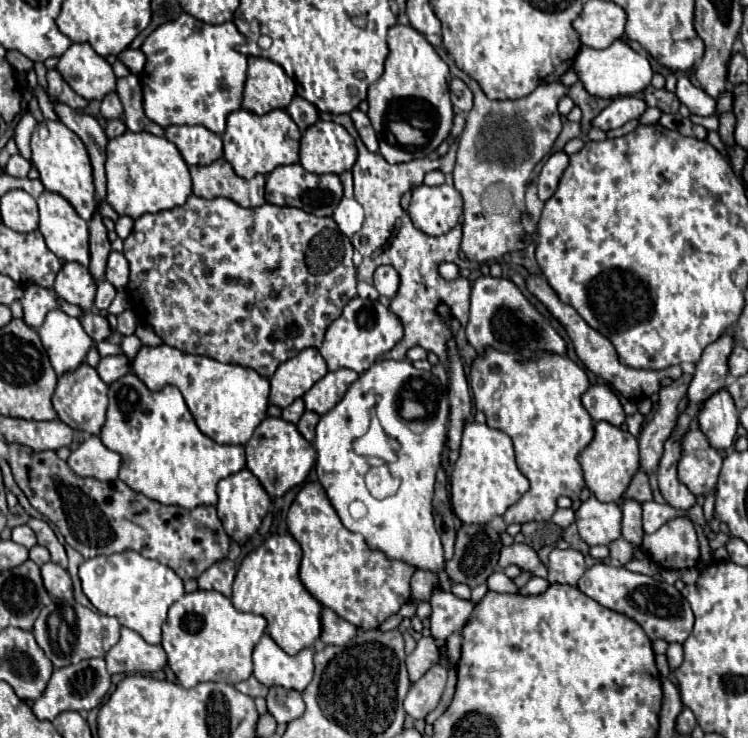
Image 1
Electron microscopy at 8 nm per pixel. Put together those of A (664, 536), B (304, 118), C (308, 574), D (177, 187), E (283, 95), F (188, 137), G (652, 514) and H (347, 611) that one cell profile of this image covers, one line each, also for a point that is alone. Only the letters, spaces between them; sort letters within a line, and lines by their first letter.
A
B
C H
D
E
F
G

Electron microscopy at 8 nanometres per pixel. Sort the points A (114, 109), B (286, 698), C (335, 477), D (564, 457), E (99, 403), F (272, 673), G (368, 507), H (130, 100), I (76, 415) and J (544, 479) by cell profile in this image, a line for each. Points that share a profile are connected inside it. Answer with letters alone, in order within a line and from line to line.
A
B
C G
D J
E I
F
H

